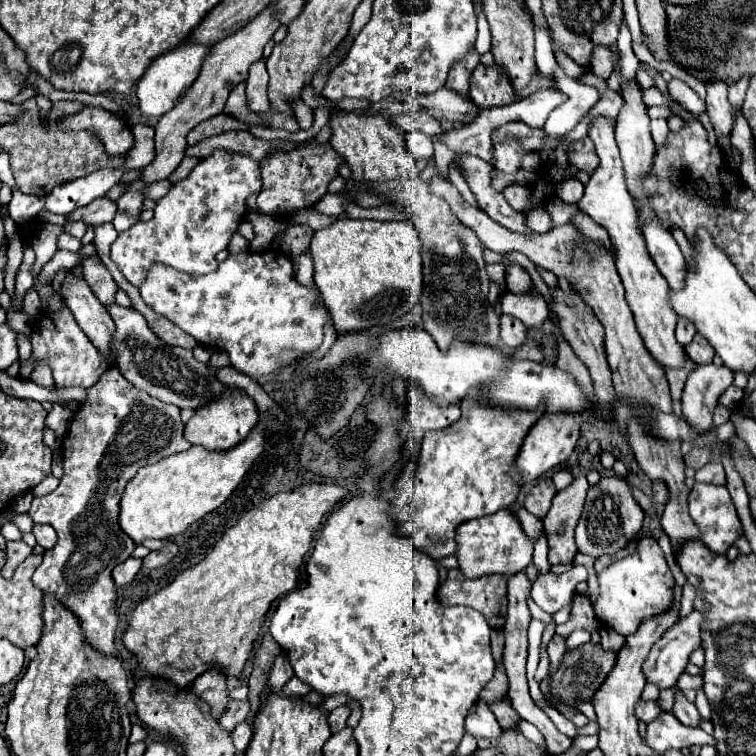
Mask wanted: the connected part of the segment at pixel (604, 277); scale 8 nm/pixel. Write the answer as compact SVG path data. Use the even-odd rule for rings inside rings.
M440 171L434 173L434 177L428 181L430 191L438 197L446 197L446 203L450 205L452 213L468 225L478 239L492 251L496 253L510 253L510 251L520 251L524 253L534 265L544 267L552 271L556 277L564 277L570 287L586 301L586 305L592 307L594 315L598 321L604 325L604 349L606 349L606 359L612 369L612 383L614 389L622 397L630 397L632 403L644 403L644 405L658 405L662 411L670 413L672 411L672 397L670 397L670 385L666 381L666 373L658 363L650 357L648 349L644 347L644 341L636 329L632 311L626 303L626 291L620 281L620 275L614 265L612 253L596 241L586 239L574 223L566 223L560 227L554 227L548 233L542 235L522 235L508 231L506 227L498 225L496 221L490 221L482 209L470 205L464 201L460 191L452 185L448 177L444 177Z

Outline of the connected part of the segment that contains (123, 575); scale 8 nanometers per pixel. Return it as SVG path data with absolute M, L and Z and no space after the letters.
M128 557L126 561L118 563L118 565L114 567L114 571L112 571L114 585L116 585L116 587L124 587L124 585L128 585L128 583L136 577L140 565L142 565L142 559L134 559L134 557Z

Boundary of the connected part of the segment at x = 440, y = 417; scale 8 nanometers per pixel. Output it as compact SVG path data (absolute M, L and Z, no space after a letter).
M414 383L407 387L406 396L408 401L406 420L411 427L411 438L414 441L422 441L426 431L438 431L446 429L452 423L460 419L460 407L450 405L450 407L436 407L434 403L426 401L426 397L416 395L410 388L419 388Z

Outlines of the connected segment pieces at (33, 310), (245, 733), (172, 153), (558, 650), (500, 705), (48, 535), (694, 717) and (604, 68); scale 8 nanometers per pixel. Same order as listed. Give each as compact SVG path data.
M30 289L24 297L24 309L22 313L26 313L28 317L36 317L40 313L40 295L36 293L36 289Z
M242 723L238 725L234 731L232 731L232 741L234 741L234 747L236 747L236 753L238 755L244 755L248 743L250 743L250 737L252 737L252 727Z
M274 1L270 5L264 7L264 11L260 11L246 27L238 29L238 33L226 37L224 41L212 45L210 53L206 55L204 63L202 63L202 69L200 69L200 75L198 79L194 81L194 85L190 87L190 91L182 97L182 101L178 101L178 105L166 113L158 125L156 125L156 135L154 135L154 143L156 143L156 159L146 165L142 169L142 181L138 183L132 183L130 189L118 199L118 211L116 211L116 217L114 217L114 227L116 231L124 231L132 225L138 223L138 217L140 217L140 211L142 211L142 187L146 187L148 183L154 183L154 181L160 181L160 179L166 179L176 167L178 163L184 159L184 149L186 149L186 135L204 119L210 119L218 113L224 111L224 105L226 105L226 99L228 99L228 93L234 85L238 85L240 81L246 81L248 79L248 67L258 61L262 57L262 51L264 51L264 45L274 37L276 29L280 27L280 21L274 17Z
M554 635L552 641L548 643L548 655L550 655L550 665L556 667L562 661L562 655L566 651L566 639L560 635Z
M504 695L502 699L490 703L490 711L496 715L500 727L506 729L506 731L516 729L518 723L520 723L520 715L512 709L512 705L510 705L510 697L508 697L508 695Z
M34 525L32 529L38 545L42 545L44 549L52 549L56 545L56 531L50 527L50 525Z
M676 691L676 703L674 703L672 713L686 727L700 727L700 721L702 721L700 713L698 713L698 709L696 709L694 703L690 703L690 701L686 701L682 697L682 691Z
M596 47L594 49L596 53L592 55L592 61L590 61L590 67L592 67L592 73L596 77L602 77L602 79L608 79L614 71L614 53L612 49L608 47Z

